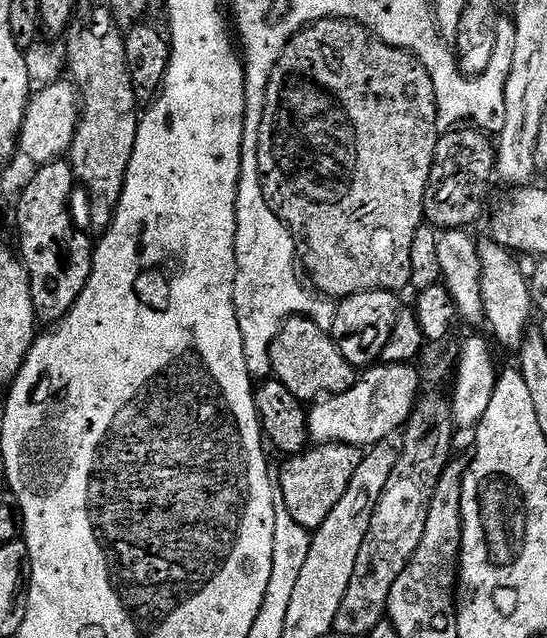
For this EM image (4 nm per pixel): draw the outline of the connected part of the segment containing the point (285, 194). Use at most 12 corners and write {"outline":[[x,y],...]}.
{"outline":[[345,18],[270,76],[258,168],[323,297],[409,285],[432,74]]}

